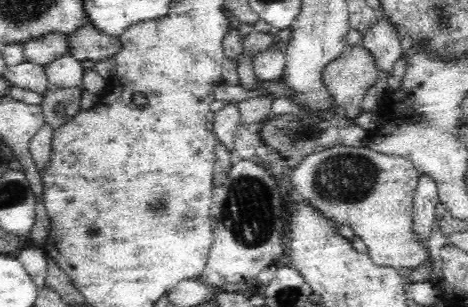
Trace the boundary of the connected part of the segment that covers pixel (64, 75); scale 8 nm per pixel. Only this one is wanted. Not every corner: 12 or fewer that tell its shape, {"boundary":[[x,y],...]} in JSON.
{"boundary":[[68,54],[45,64],[47,89],[82,87],[81,62]]}

